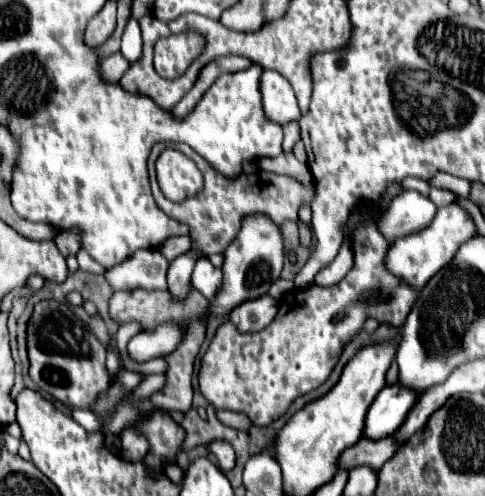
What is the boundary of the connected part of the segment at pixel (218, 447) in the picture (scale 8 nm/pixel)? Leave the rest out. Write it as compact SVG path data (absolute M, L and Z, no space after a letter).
M216 440L216 442L210 442L208 448L216 454L218 466L222 468L222 472L228 472L228 470L234 468L234 464L236 464L236 454L234 454L234 448L232 448L228 442Z

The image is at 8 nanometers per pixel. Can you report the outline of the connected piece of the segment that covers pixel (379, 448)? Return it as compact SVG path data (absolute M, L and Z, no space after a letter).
M386 436L380 440L362 438L358 444L344 450L344 454L340 456L340 468L352 470L360 464L368 464L378 470L398 452L398 448L400 448L400 442L394 436Z

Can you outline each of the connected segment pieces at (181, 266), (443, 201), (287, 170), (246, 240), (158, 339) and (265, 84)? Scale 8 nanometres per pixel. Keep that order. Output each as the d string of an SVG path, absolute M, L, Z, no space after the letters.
M186 252L182 256L178 256L168 270L168 292L172 292L174 298L186 298L188 290L190 290L190 274L194 270L196 260L202 254L198 252Z
M430 188L430 200L442 208L442 206L448 206L456 200L456 194L452 190L440 190L440 188Z
M280 154L276 158L260 158L258 160L258 168L264 172L274 172L280 176L288 176L300 184L312 184L312 176L306 164L300 164L294 154Z
M250 216L244 220L240 234L236 240L224 250L224 264L222 264L222 286L216 294L216 298L210 302L210 314L208 318L222 318L230 314L236 306L240 306L246 300L254 300L258 296L268 294L268 288L278 280L282 264L284 264L284 244L282 234L272 220L266 216Z
M164 322L158 324L152 332L140 332L136 334L128 348L128 354L132 360L136 362L148 362L152 358L162 358L162 356L170 356L178 344L184 338L184 328L180 328L180 322Z
M272 70L262 72L260 94L262 94L264 116L270 122L278 126L286 126L288 122L300 120L300 108L296 104L292 86L278 72L272 72Z

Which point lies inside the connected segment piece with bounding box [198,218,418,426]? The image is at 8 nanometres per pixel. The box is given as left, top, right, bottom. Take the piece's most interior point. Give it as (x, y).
(261, 374)

